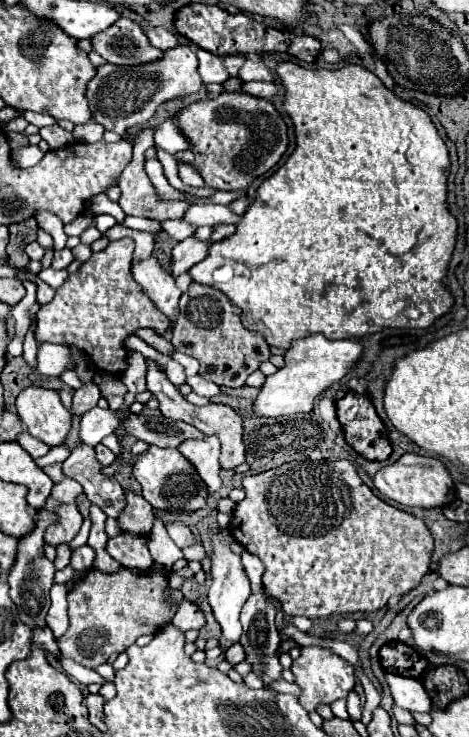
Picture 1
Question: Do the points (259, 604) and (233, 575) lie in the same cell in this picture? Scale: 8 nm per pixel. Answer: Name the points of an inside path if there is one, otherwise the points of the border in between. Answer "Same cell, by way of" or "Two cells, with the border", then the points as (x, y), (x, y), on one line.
Two cells, with the border (240, 556), (252, 588), (251, 595), (247, 602), (245, 602), (240, 615), (240, 623), (242, 624), (240, 643)

